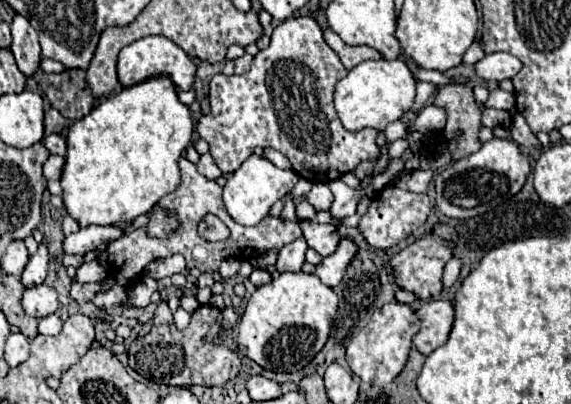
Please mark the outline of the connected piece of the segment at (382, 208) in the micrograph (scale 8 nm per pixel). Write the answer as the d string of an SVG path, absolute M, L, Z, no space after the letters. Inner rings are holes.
M387 185L385 189L381 189L369 203L367 211L363 213L361 221L359 221L359 231L363 235L363 239L367 241L369 247L373 249L391 249L397 243L405 241L415 229L419 229L427 217L429 217L429 197L419 195L419 193L411 193L411 191L403 191L397 185Z

